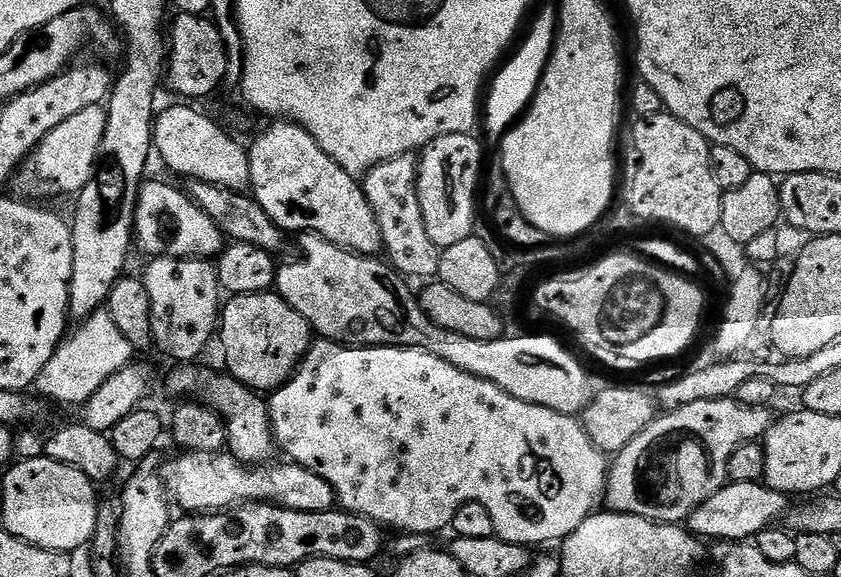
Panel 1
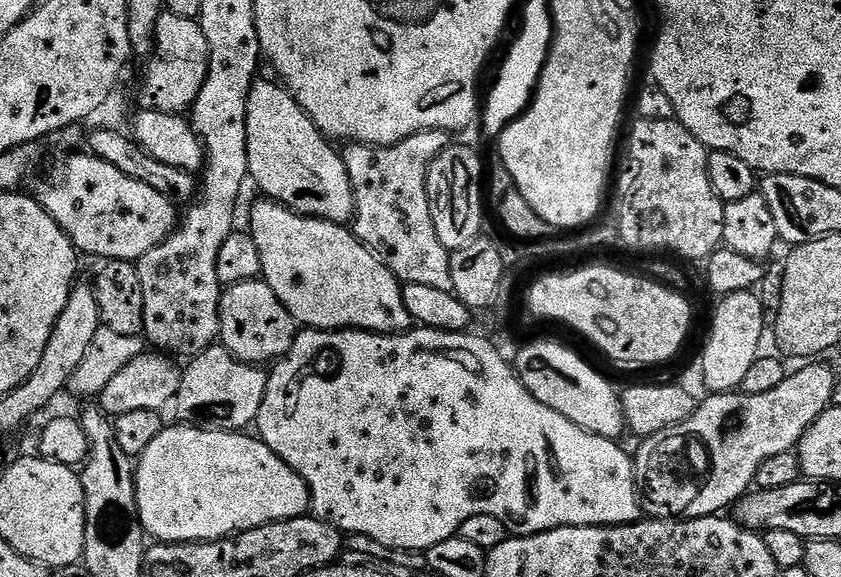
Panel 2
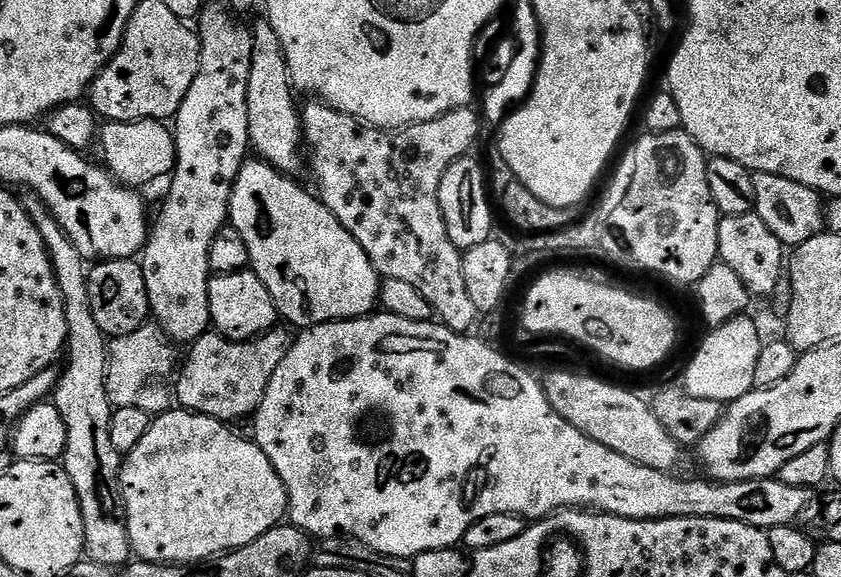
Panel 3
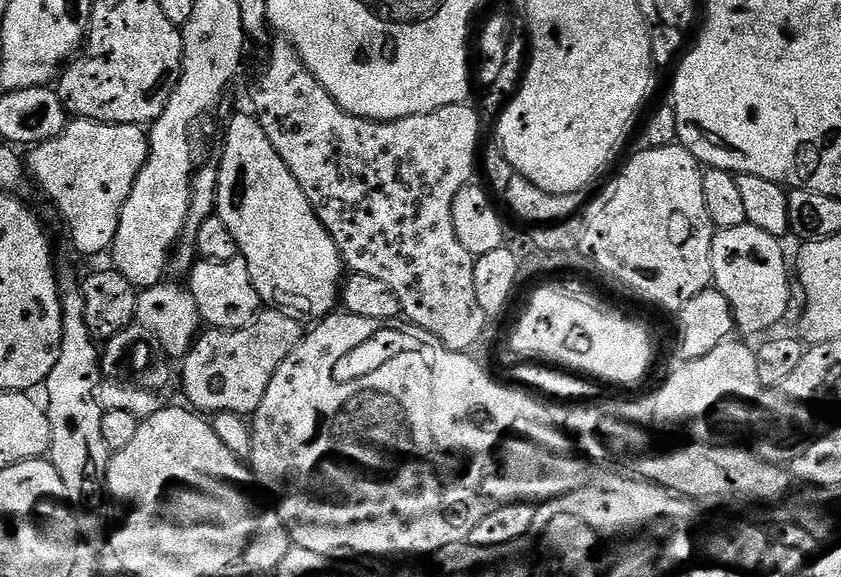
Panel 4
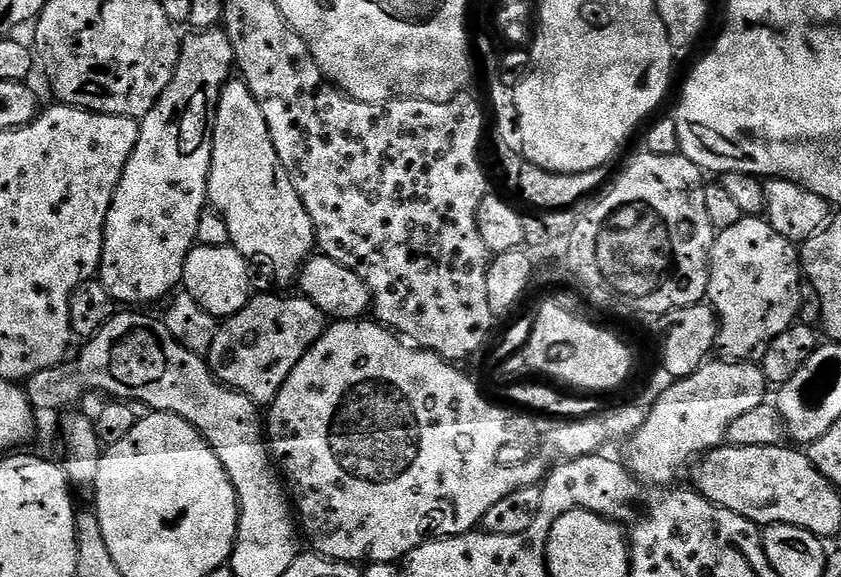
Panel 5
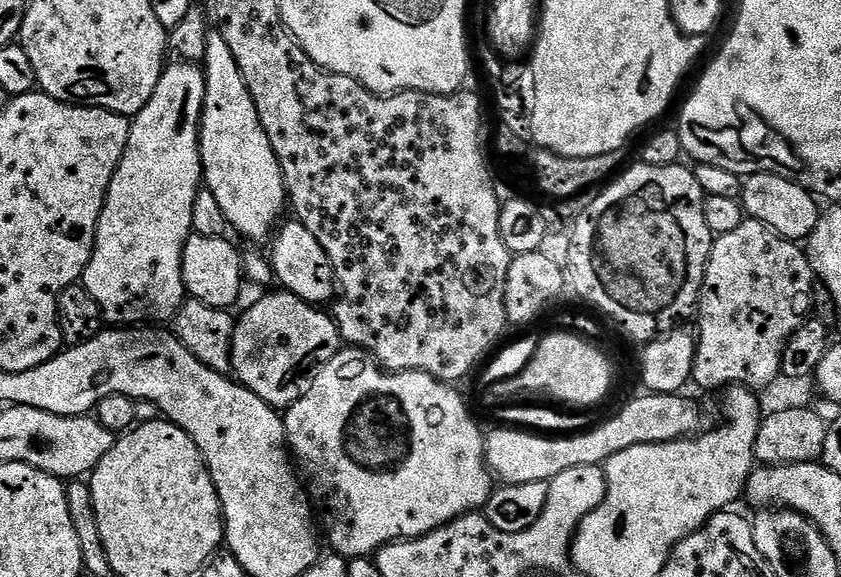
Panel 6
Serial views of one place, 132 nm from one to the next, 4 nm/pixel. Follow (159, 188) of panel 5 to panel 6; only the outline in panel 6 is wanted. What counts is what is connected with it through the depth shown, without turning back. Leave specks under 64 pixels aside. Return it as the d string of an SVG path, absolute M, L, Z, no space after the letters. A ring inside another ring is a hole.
M169 63L165 67L164 73L160 75L160 81L150 98L150 102L146 102L144 109L131 121L132 129L130 130L128 145L122 154L122 162L110 182L110 190L106 194L106 202L98 222L96 245L82 277L84 288L90 290L90 294L94 294L94 302L98 302L105 321L112 326L160 326L165 323L163 320L172 322L180 307L186 301L184 279L182 278L182 258L184 257L186 242L189 236L193 235L194 198L202 190L204 167L200 164L200 119L204 113L204 103L206 102L206 78L204 77L204 69L199 63L172 63Z

